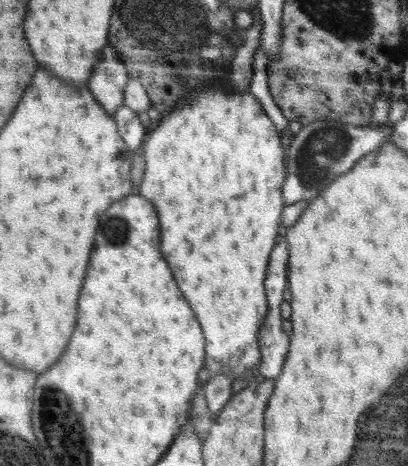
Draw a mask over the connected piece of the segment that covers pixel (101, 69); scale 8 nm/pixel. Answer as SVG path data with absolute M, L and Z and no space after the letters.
M107 45L102 53L87 86L97 102L114 117L114 113L124 104L124 89L129 77L112 45Z

